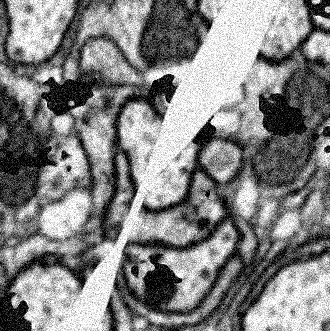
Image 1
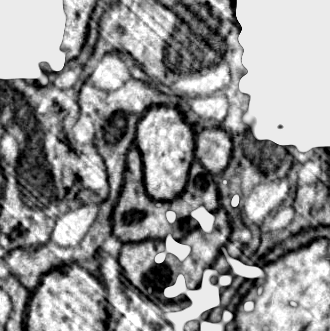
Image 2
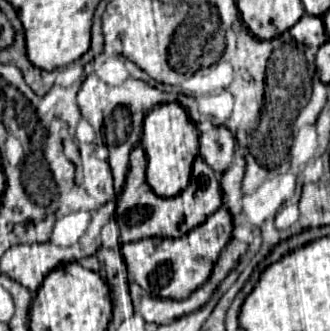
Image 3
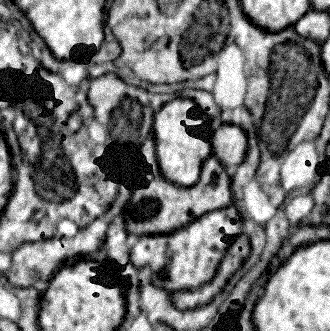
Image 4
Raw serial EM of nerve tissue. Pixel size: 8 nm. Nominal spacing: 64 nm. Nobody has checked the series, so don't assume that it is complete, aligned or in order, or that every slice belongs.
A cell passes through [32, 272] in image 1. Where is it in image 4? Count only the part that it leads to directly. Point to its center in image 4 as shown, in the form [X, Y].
[86, 302]

